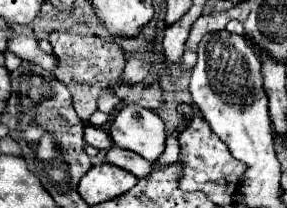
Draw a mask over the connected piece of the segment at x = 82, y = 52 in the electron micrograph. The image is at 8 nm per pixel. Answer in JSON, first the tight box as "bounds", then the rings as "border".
{"bounds":[48,21,166,123],"border":[[[84,21],[76,23],[72,29],[66,29],[66,31],[52,31],[48,35],[48,41],[52,43],[54,55],[60,61],[54,71],[54,77],[58,81],[62,81],[68,87],[68,91],[72,93],[74,109],[84,123],[88,123],[90,115],[96,111],[98,97],[106,91],[116,95],[124,103],[138,103],[138,105],[148,107],[152,111],[164,107],[164,103],[166,103],[164,91],[158,85],[144,87],[142,83],[136,83],[136,85],[122,83],[122,73],[124,73],[124,65],[126,65],[126,57],[124,57],[122,47],[114,41],[108,41],[104,37],[90,33],[90,29]]]}

